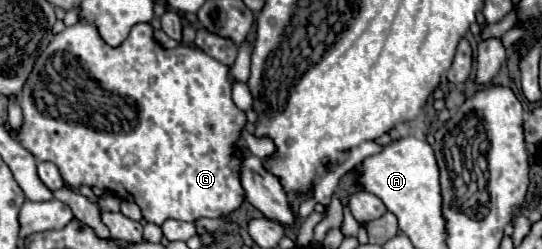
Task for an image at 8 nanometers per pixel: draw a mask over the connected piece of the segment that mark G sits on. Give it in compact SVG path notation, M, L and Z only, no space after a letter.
M78 20L74 26L68 26L60 34L54 36L54 40L44 50L44 54L40 54L40 58L36 60L32 74L30 74L28 82L24 84L24 90L20 94L24 126L18 132L18 140L22 142L24 148L28 148L34 154L36 160L54 162L58 166L64 182L70 188L78 188L78 186L86 184L86 186L98 186L100 190L116 192L118 198L136 202L142 208L142 216L148 222L162 224L166 218L176 218L176 220L186 220L186 222L194 222L204 216L220 218L220 216L226 216L232 210L236 210L244 200L244 190L240 186L240 178L236 178L236 154L232 154L232 142L236 142L236 138L240 138L240 130L246 126L246 116L242 110L238 110L234 106L234 102L230 98L230 94L232 94L230 90L232 90L232 84L228 78L228 68L224 64L216 62L212 56L204 54L202 50L196 50L186 44L178 44L172 50L162 48L154 38L154 28L150 22L134 24L128 38L120 46L112 48L100 38L100 32L94 24L90 24L86 20Z

